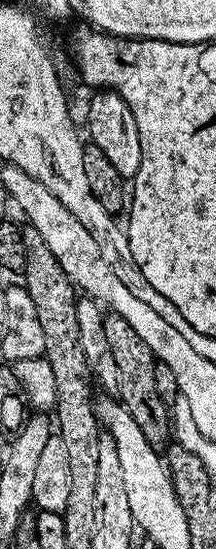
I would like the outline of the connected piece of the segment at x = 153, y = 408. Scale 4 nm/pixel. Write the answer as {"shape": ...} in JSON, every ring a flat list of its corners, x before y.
{"shape":[[108,313,106,315,105,337,109,343,109,352,113,352,113,360,117,363,118,401,123,403,129,416,133,416,133,420,137,420,137,428,141,428,141,432,145,432,145,440,149,440,151,447,154,450,162,451,172,441,173,426,169,421,168,407,163,405,161,396,157,396,157,384,153,384,155,354,149,348,149,344,145,344,145,340,141,340,141,336,137,336,137,332,133,332,133,327,129,325,128,321,123,320,117,314]]}

